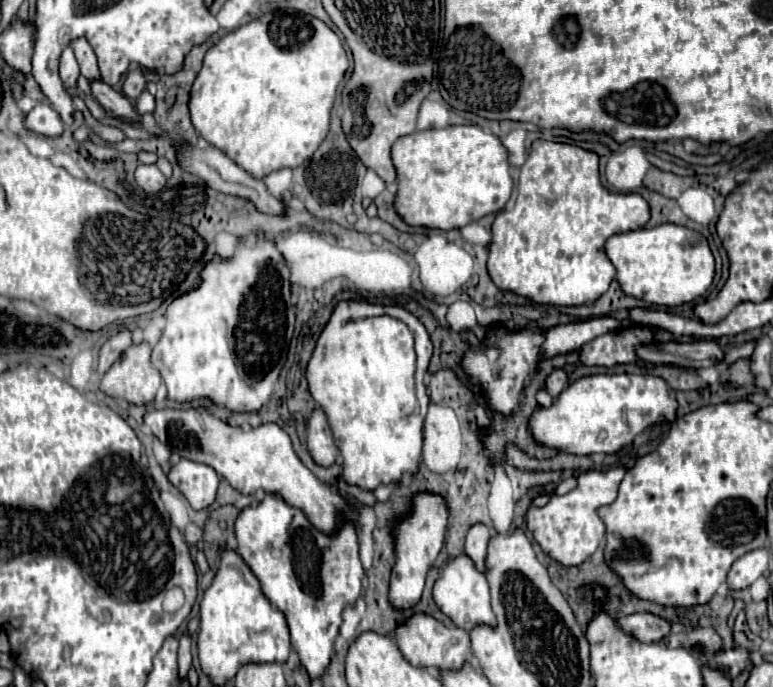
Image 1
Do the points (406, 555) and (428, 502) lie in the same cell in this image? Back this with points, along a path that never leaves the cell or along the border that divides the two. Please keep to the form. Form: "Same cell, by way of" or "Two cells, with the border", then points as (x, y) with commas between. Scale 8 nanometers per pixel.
Same cell, by way of (414, 532)

